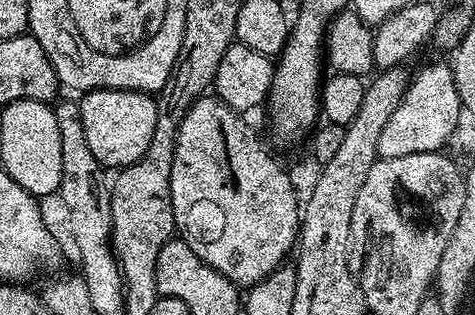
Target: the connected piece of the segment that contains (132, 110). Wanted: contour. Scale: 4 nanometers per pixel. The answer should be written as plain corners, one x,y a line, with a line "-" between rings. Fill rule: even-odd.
109,87
85,92
77,104
80,121
84,121
84,138
92,148
96,161
100,161
103,167
121,169
144,157
144,149
148,149
152,133
156,130
158,100
153,94

